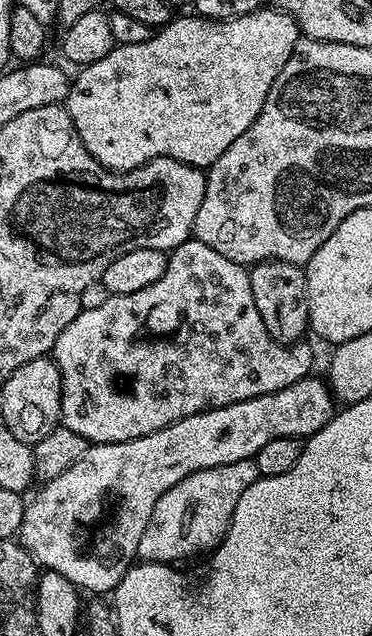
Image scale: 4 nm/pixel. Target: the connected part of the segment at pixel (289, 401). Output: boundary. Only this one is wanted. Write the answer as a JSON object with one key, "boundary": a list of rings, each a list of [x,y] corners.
{"boundary":[[[315,377],[302,378],[297,380],[297,384],[289,384],[289,388],[281,388],[265,396],[185,416],[140,438],[88,445],[77,464],[65,468],[61,476],[46,479],[43,487],[36,492],[35,499],[24,505],[18,541],[43,570],[61,572],[65,580],[78,586],[80,591],[87,593],[88,590],[91,596],[110,595],[117,584],[121,584],[127,567],[136,561],[141,532],[145,532],[145,524],[151,522],[157,500],[161,500],[169,488],[185,480],[185,476],[194,470],[208,470],[225,464],[237,464],[237,460],[254,459],[255,454],[269,444],[269,440],[306,440],[329,424],[337,412],[337,399],[331,393],[330,385],[322,377]]]}

